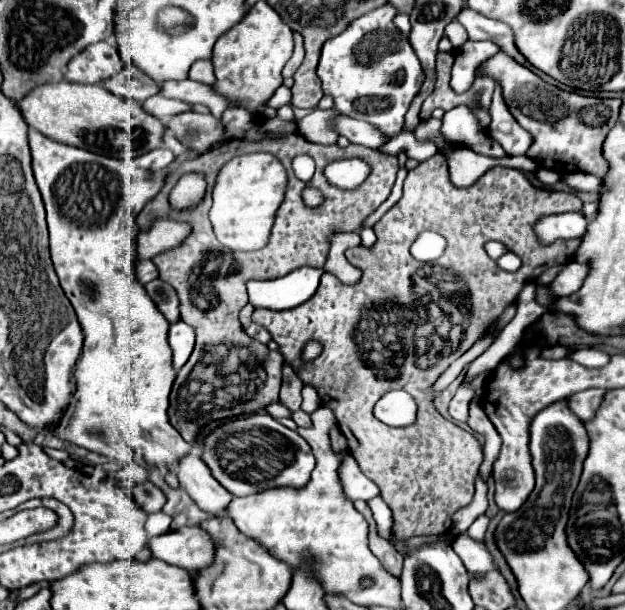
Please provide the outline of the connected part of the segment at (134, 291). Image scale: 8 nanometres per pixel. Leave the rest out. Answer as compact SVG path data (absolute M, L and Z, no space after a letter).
M34 128L28 132L28 144L32 152L34 178L48 212L52 262L84 332L82 354L74 366L74 398L64 410L62 420L46 432L106 456L118 464L123 463L119 447L126 444L148 464L160 470L176 470L176 460L188 454L192 446L174 430L174 426L170 426L166 414L168 394L176 378L176 372L172 370L172 350L166 340L170 324L138 282L134 263L140 262L137 249L140 229L136 226L136 216L146 202L160 192L166 174L182 164L184 156L176 158L164 172L148 172L138 170L132 160L98 156L82 148L54 142Z

